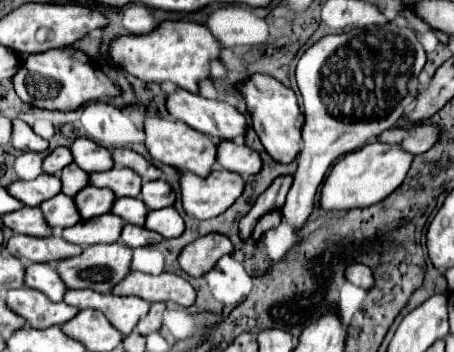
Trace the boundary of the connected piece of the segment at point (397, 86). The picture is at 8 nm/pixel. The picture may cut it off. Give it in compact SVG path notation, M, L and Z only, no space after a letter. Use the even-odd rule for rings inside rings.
M393 23L325 35L301 55L295 75L305 107L303 149L293 175L295 181L283 205L285 223L301 229L313 211L315 193L333 161L367 145L405 115L417 95L417 77L423 65L425 51L415 31Z

